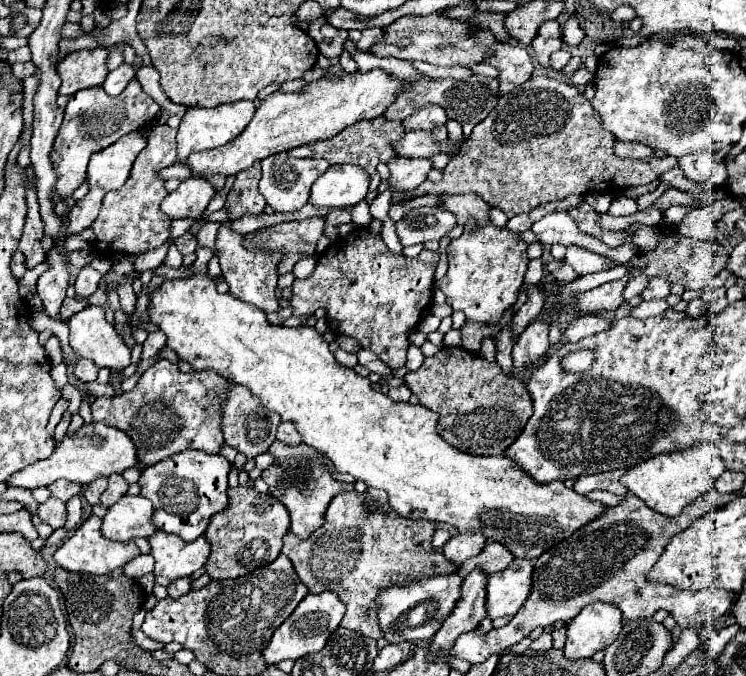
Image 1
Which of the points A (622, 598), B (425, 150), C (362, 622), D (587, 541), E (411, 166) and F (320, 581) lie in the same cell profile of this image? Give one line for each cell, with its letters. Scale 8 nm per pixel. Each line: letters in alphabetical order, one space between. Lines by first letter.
A D
B
C F
E

